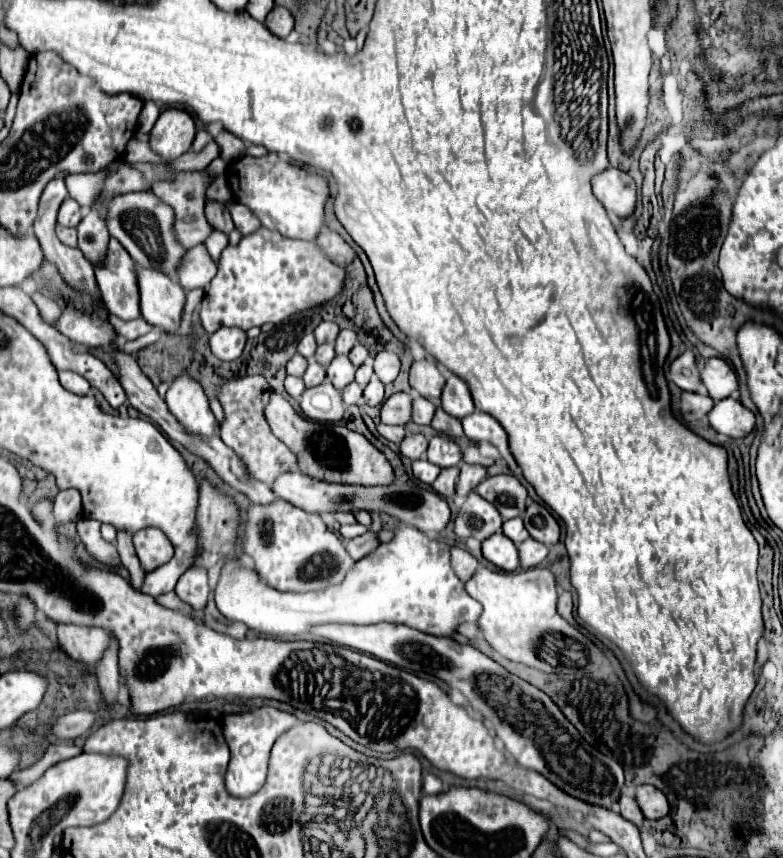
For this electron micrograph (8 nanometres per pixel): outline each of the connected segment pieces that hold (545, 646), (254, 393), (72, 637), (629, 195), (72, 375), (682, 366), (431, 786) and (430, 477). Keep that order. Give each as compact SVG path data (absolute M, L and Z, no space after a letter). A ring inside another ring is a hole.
M478 566L476 568L476 572L474 572L474 576L464 584L464 590L474 598L474 600L478 600L480 604L482 604L482 614L480 614L480 618L478 618L478 628L480 628L480 632L482 632L482 638L498 652L498 654L502 654L504 658L508 658L508 660L512 660L512 662L520 662L520 664L526 664L526 666L530 666L530 668L536 668L536 670L542 670L542 672L554 672L554 664L546 664L546 660L544 658L548 658L548 652L554 652L556 650L556 636L554 636L554 632L562 632L562 636L570 636L570 640L582 640L582 636L584 634L580 634L580 630L578 628L572 628L558 612L556 612L556 590L554 590L554 576L552 576L552 572L548 570L548 568L530 568L530 570L524 570L524 572L518 572L518 574L508 574L508 572L494 572L494 570L490 570L490 568L486 568L486 566ZM534 644L538 644L538 656L542 658L542 660L538 660L538 656L534 654Z
M246 376L220 384L218 400L224 408L224 420L220 422L220 438L228 448L238 454L246 472L252 478L270 484L274 476L280 476L296 464L296 456L278 438L272 436L270 426L264 418L264 406L266 400L270 400L270 386L262 376Z
M58 624L58 640L62 648L84 664L96 664L110 642L114 640L114 632L110 628L96 626L78 626L78 624Z
M606 168L592 178L594 196L602 206L618 218L632 214L636 204L636 186L634 180L616 168Z
M58 372L58 376L60 376L60 384L66 388L66 390L70 390L70 392L74 392L74 394L88 394L88 390L90 390L90 384L88 384L88 380L86 378L82 378L80 374L76 374L76 372Z
M690 350L680 354L670 364L668 380L672 380L678 388L682 388L686 392L700 392L700 394L704 394L702 384L698 384L698 372L696 372L696 366L694 366L694 354Z
M428 774L428 776L422 780L422 794L426 794L426 796L436 796L436 794L440 794L440 792L442 792L442 782L440 782L440 778Z
M416 460L416 462L412 464L414 476L416 476L420 482L424 482L424 484L432 484L432 482L438 478L440 470L442 470L442 468L434 466L434 464L428 462L428 460Z

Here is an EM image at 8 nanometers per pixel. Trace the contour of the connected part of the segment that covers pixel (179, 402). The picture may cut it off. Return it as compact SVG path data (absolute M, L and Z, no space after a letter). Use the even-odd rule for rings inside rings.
M188 376L176 378L166 394L166 404L186 432L196 436L216 436L218 420L214 418L208 398L198 382Z

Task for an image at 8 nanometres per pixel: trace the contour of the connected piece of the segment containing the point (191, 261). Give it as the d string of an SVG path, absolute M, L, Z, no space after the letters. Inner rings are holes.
M204 244L190 248L178 264L178 282L184 290L206 288L216 276L216 264L208 256Z

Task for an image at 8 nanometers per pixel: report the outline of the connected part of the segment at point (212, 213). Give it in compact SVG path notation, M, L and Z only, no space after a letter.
M206 204L206 220L212 226L212 230L230 234L234 230L234 222L230 214L222 208L222 204Z

